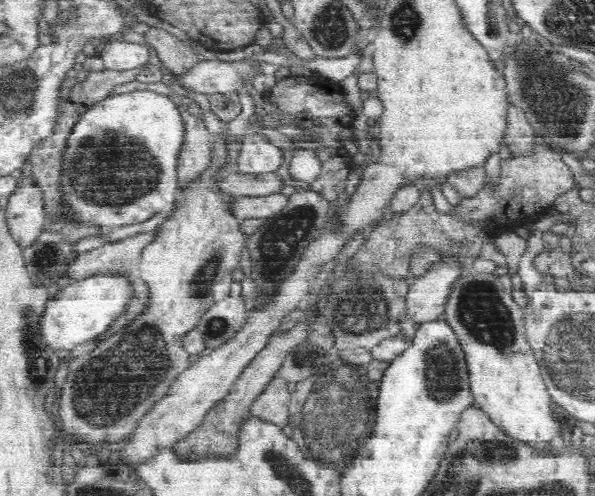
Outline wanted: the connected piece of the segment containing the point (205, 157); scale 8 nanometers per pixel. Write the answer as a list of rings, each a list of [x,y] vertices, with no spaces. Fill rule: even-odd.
[[[175,100],[175,104],[181,111],[185,125],[185,136],[178,164],[178,186],[183,188],[183,184],[191,184],[191,181],[211,164],[212,138],[203,120],[191,115],[181,105],[181,101]]]

